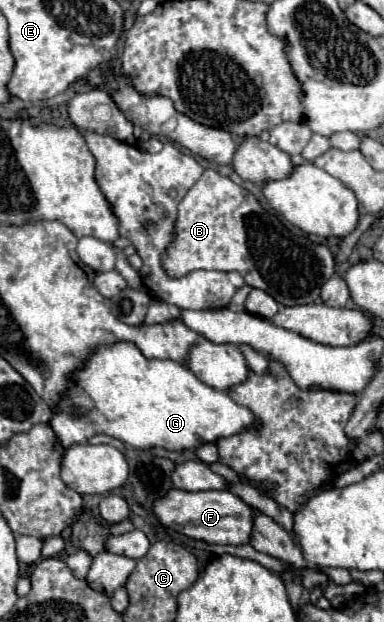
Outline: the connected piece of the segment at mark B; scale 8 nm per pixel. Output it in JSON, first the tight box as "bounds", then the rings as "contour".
{"bounds":[162,169,334,305],"contour":[[[206,169],[204,173],[202,173],[202,177],[194,183],[194,187],[186,193],[186,197],[182,199],[182,203],[178,205],[178,219],[176,219],[176,229],[174,229],[174,241],[172,241],[172,245],[168,247],[168,251],[166,251],[166,255],[164,255],[164,259],[162,259],[162,265],[164,265],[164,269],[166,269],[166,273],[170,275],[170,277],[180,277],[180,275],[186,275],[186,273],[190,273],[190,271],[196,271],[196,269],[216,269],[216,271],[238,271],[242,277],[244,277],[244,281],[250,285],[250,287],[256,287],[256,289],[262,289],[262,291],[266,291],[268,295],[272,295],[280,305],[306,305],[306,303],[316,303],[318,301],[318,297],[320,297],[320,287],[334,275],[334,257],[332,257],[332,251],[328,249],[328,245],[324,245],[324,243],[312,243],[312,241],[308,241],[306,237],[298,237],[298,235],[294,235],[290,229],[286,229],[284,225],[282,225],[282,221],[278,219],[278,217],[274,217],[274,215],[270,215],[268,211],[264,211],[262,209],[262,205],[254,199],[254,195],[252,193],[248,193],[246,189],[242,189],[240,185],[236,185],[232,179],[228,179],[228,177],[224,177],[224,175],[220,175],[220,173],[216,173],[216,171],[212,171],[212,169]]]}

